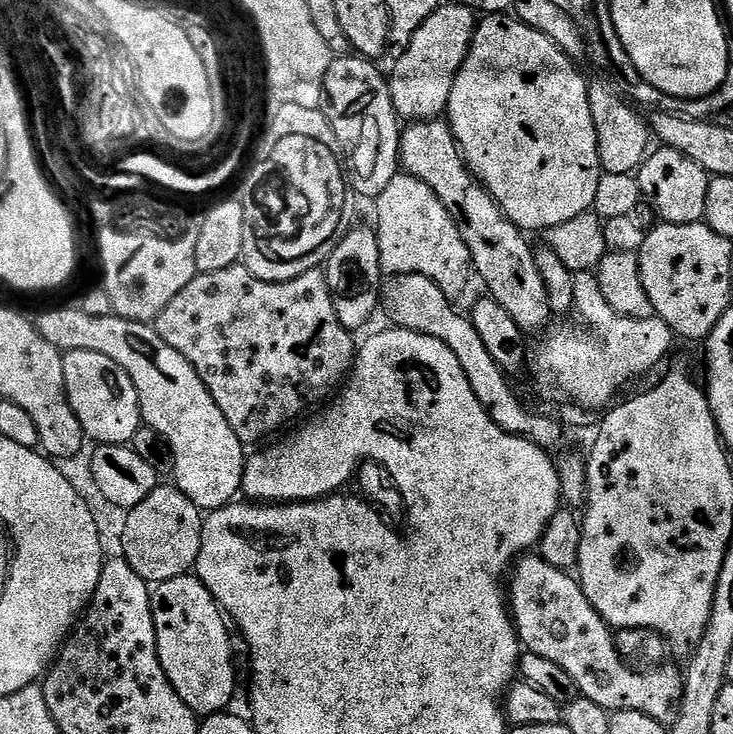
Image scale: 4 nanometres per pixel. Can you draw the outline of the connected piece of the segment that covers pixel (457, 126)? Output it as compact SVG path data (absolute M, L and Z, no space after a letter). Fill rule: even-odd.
M485 15L476 25L476 33L472 39L470 50L462 62L462 70L458 70L458 78L454 78L454 90L450 90L450 102L446 113L446 122L452 127L456 145L468 163L472 175L480 181L489 194L498 202L500 209L506 214L514 226L525 233L539 232L544 234L549 228L560 226L583 212L593 211L597 197L598 182L602 175L600 155L598 154L598 134L594 126L594 118L590 114L590 98L588 97L589 81L579 72L577 61L570 59L559 46L550 42L546 34L518 22L512 16Z

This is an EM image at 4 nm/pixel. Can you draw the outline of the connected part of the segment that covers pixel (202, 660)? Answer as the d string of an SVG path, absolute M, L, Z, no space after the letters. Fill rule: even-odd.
M195 574L170 578L170 582L155 585L151 594L156 649L162 670L166 670L166 678L170 678L170 686L174 686L178 698L182 698L182 702L186 702L186 706L190 706L197 717L223 713L227 709L224 707L236 696L236 660L232 657L232 636L228 633L230 624L220 603Z

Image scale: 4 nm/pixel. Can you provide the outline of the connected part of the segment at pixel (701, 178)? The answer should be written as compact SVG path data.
M663 146L657 147L657 149L657 152L655 149L638 169L641 197L660 215L659 219L663 223L701 223L706 210L709 173L705 172L702 166L698 166L698 162L686 158L686 154L682 154L678 150Z

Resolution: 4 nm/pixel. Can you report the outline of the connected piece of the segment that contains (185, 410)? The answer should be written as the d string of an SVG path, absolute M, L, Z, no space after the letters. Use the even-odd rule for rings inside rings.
M83 307L76 308L52 308L49 312L44 312L40 320L35 321L36 329L54 346L60 353L73 352L74 350L86 350L94 354L106 354L110 362L118 362L122 370L134 382L134 390L138 390L138 402L140 403L140 418L147 427L158 430L166 438L170 450L174 450L174 473L175 487L179 488L194 506L210 513L216 508L225 508L226 505L233 503L241 495L244 486L244 465L246 463L246 445L240 441L238 434L226 422L226 414L218 410L218 402L206 390L202 378L170 346L166 341L157 334L152 324L139 324L130 322L126 318L115 314L106 317L94 317L93 314L84 312Z

